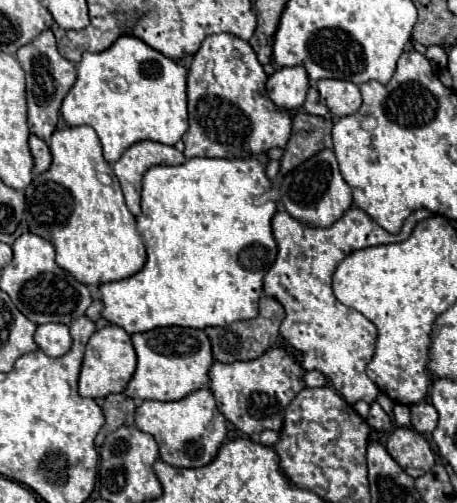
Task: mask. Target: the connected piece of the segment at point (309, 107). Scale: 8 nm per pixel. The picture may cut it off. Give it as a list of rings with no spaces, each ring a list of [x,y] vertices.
[[[315,86],[309,88],[309,94],[307,94],[307,100],[305,100],[303,108],[305,108],[305,112],[309,112],[309,114],[321,116],[321,118],[331,118],[331,112],[329,112],[329,108],[321,102],[321,96],[319,96],[319,92],[317,92]]]

